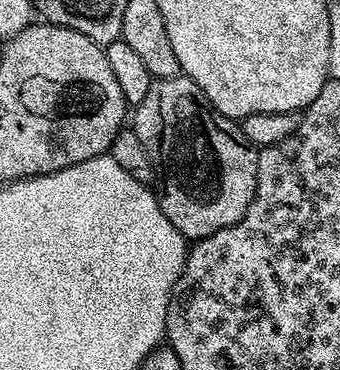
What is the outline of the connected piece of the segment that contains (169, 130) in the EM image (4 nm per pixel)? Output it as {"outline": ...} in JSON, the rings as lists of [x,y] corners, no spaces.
{"outline":[[[179,74],[154,80],[144,102],[133,109],[132,129],[139,136],[154,167],[158,204],[164,210],[168,222],[172,222],[172,226],[176,226],[176,230],[180,230],[187,241],[200,241],[205,236],[216,234],[242,221],[254,200],[259,149],[250,144],[248,138],[244,138],[241,123],[229,120],[212,107],[200,86],[196,86],[196,82],[192,82],[189,76]]]}

